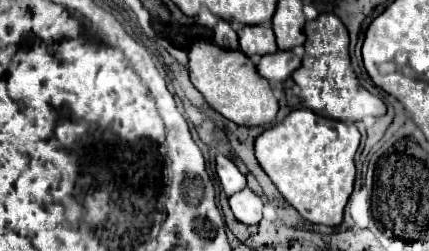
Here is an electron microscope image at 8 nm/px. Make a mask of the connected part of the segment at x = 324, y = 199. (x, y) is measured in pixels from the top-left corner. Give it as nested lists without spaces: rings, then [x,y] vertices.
[[[307,108],[287,114],[287,118],[267,130],[255,140],[255,156],[283,194],[283,198],[309,222],[339,226],[343,208],[353,192],[355,180],[355,152],[361,134],[355,124],[345,124],[317,116]]]

